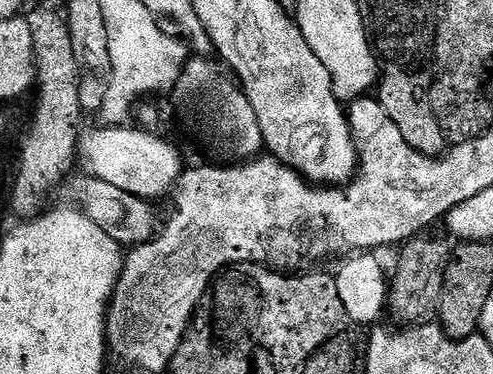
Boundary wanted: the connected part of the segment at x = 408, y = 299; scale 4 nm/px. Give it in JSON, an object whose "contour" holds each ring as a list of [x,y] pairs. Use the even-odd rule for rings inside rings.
{"contour":[[[414,237],[400,248],[401,261],[397,272],[391,275],[391,290],[387,295],[387,307],[401,325],[425,325],[438,314],[444,293],[445,271],[449,265],[450,248],[436,243],[429,237]]]}

